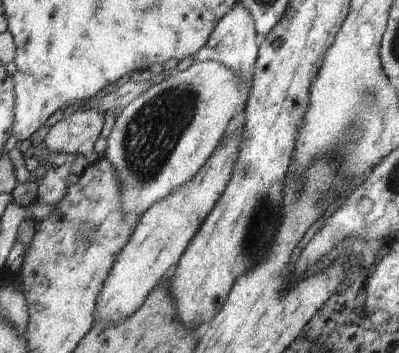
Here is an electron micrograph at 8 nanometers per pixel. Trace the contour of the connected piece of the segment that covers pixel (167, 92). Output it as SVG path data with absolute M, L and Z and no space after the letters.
M207 60L204 62L198 61L184 71L177 71L175 75L169 76L162 82L151 86L145 93L142 93L137 99L135 99L135 101L132 101L129 103L129 105L127 105L127 107L124 107L123 111L116 116L111 133L107 138L108 145L104 155L113 164L113 167L118 175L118 180L121 182L122 211L125 212L130 226L135 227L137 221L139 221L144 211L147 211L147 209L149 209L156 201L167 197L169 193L174 192L184 183L187 183L201 169L201 167L203 167L203 164L215 151L217 144L219 144L222 138L225 136L229 122L237 114L243 113L249 93L250 87L226 65L223 65L216 60Z

